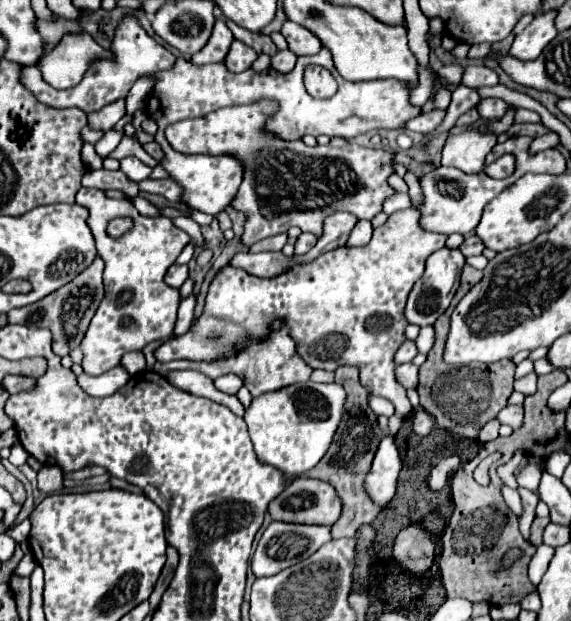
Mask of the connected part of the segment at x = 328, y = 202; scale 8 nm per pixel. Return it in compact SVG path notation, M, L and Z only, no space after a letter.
M267 99L252 105L216 109L206 117L186 119L170 125L166 129L166 139L174 151L190 153L190 155L228 153L230 157L238 157L238 161L244 165L244 181L230 203L234 209L246 215L246 233L242 235L244 245L252 245L264 237L278 235L280 229L288 229L294 225L300 227L302 231L310 231L320 237L322 221L338 211L348 211L358 219L372 221L374 215L382 211L382 203L386 201L386 197L396 193L388 185L388 177L394 173L394 153L384 149L366 149L360 145L352 145L342 137L332 137L328 145L316 145L316 147L308 147L302 141L280 141L280 137L264 129L268 117L272 117L272 113L276 113L278 109L279 105L276 101Z

